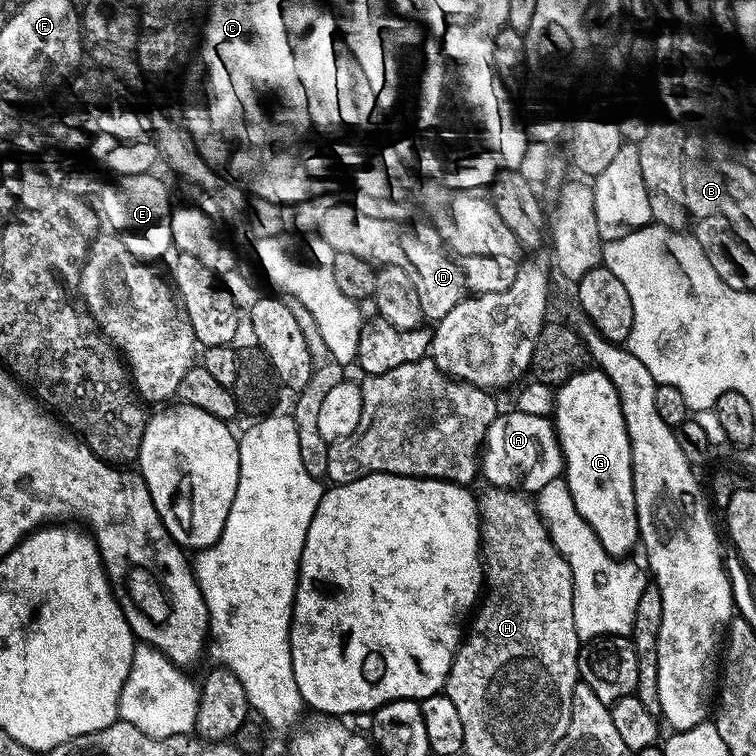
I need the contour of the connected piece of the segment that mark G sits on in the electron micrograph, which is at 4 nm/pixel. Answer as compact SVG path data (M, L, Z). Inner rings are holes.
M585 370L574 374L564 384L555 389L556 392L556 437L564 455L562 478L568 483L570 498L574 498L574 506L581 518L594 530L598 542L608 554L617 558L629 555L632 547L637 547L640 531L634 506L634 482L632 481L632 451L630 438L626 434L626 422L622 418L622 406L618 402L618 390L614 390L614 382L606 378L599 370Z

